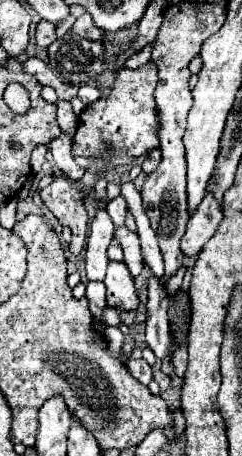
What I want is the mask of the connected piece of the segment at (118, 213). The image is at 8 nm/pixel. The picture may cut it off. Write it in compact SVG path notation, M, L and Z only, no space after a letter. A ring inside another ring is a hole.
M119 195L109 203L109 217L113 219L115 227L121 227L125 225L125 213L127 213L127 207L125 207L125 199L122 195Z

